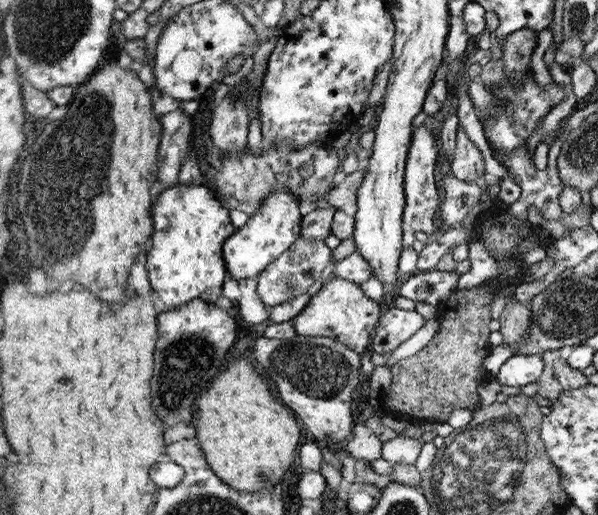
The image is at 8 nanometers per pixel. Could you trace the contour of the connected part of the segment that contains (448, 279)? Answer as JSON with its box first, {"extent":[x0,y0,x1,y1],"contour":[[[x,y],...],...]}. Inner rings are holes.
{"extent":[399,268,460,306],"contour":[[[439,268],[433,271],[416,272],[406,279],[399,294],[415,301],[416,304],[437,306],[450,298],[453,290],[457,290],[460,275],[456,270],[442,271]]]}

